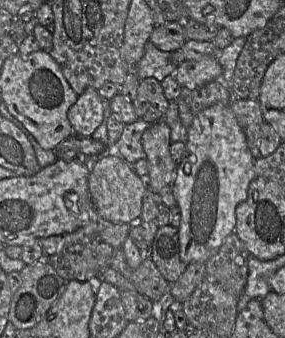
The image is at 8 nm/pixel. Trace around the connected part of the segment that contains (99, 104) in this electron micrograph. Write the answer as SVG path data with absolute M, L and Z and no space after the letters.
M88 87L67 112L73 133L85 137L92 136L104 117L105 102L98 90Z

